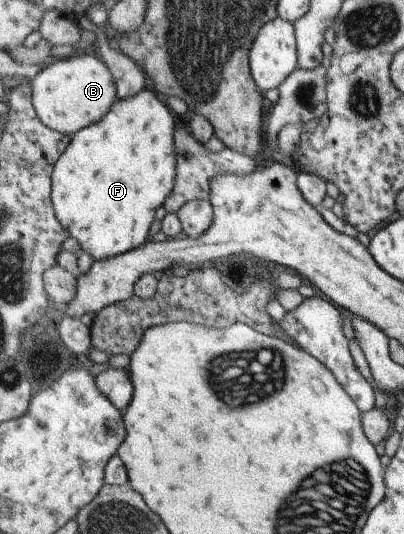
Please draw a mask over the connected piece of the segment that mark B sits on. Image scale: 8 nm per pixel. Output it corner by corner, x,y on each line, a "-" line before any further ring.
80,52
45,67
31,83
35,109
43,123
68,136
101,121
118,99
118,83
103,59

